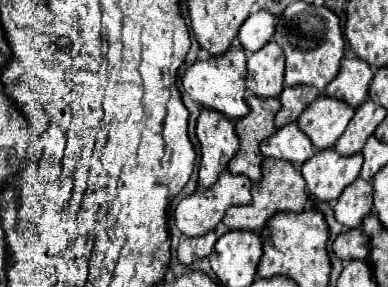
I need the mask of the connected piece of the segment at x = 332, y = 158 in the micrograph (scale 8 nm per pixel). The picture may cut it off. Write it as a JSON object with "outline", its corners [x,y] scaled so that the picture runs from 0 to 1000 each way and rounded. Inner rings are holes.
{"outline":[[[863,516],[827,523],[807,551],[796,551],[776,606],[791,634],[791,662],[832,697],[832,704],[863,704],[879,669],[915,634],[936,578],[936,544],[910,537],[910,544],[879,544],[863,530]]]}

